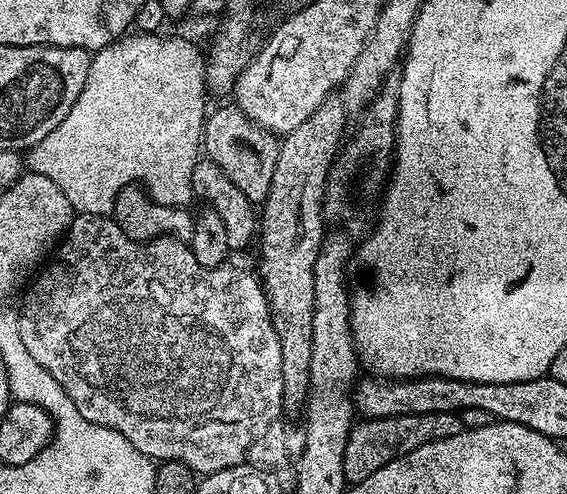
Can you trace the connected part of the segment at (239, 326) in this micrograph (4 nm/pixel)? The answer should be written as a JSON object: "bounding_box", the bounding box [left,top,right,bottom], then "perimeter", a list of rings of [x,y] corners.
{"bounding_box":[18,214,288,477],"perimeter":[[[77,214],[72,220],[72,224],[64,233],[63,239],[60,240],[55,248],[54,254],[56,259],[49,258],[46,266],[31,280],[30,286],[27,288],[28,296],[24,299],[24,304],[18,307],[20,316],[20,332],[22,333],[22,345],[26,345],[30,357],[34,357],[34,361],[38,361],[38,365],[42,365],[42,369],[46,369],[46,373],[50,373],[50,377],[54,377],[54,381],[58,381],[58,385],[62,385],[62,389],[66,389],[66,393],[70,397],[70,401],[74,401],[78,413],[82,413],[82,417],[86,417],[86,421],[90,421],[94,425],[102,425],[114,429],[118,433],[122,433],[122,437],[126,437],[126,441],[130,441],[130,445],[134,445],[134,449],[138,449],[138,453],[147,455],[153,461],[172,460],[174,462],[182,462],[197,476],[203,477],[210,473],[218,473],[226,465],[224,455],[245,455],[247,466],[259,467],[265,472],[273,473],[279,467],[284,467],[288,463],[288,439],[284,436],[284,398],[282,397],[282,345],[278,333],[272,324],[272,313],[268,309],[268,299],[264,296],[264,288],[260,285],[260,280],[255,274],[252,275],[248,271],[243,271],[240,267],[232,267],[233,265],[221,265],[218,267],[204,267],[194,257],[191,246],[183,239],[153,239],[150,243],[139,243],[130,237],[126,237],[126,233],[122,233],[122,229],[116,223],[115,218],[106,215],[81,215]]]}

